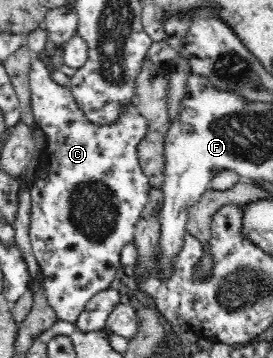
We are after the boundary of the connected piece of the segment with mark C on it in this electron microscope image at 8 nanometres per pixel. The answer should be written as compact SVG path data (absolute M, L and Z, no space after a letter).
M41 57L33 59L31 61L31 67L29 67L29 95L31 112L33 112L33 120L39 129L42 130L46 137L46 145L43 148L45 155L41 155L41 167L49 167L45 171L37 171L37 177L34 186L32 187L31 194L31 222L29 225L29 238L31 248L35 259L38 261L38 267L40 268L42 287L45 290L45 298L47 298L47 304L53 308L53 311L57 314L57 319L76 323L79 314L85 309L87 302L99 292L105 289L109 289L111 283L115 280L117 271L121 267L121 252L125 245L134 242L134 231L139 220L142 217L142 211L147 206L149 201L149 178L143 173L141 165L139 165L139 159L137 157L137 147L139 141L147 135L147 119L145 119L139 110L134 106L131 101L123 103L119 107L119 117L115 123L107 123L107 125L101 125L100 123L93 123L87 119L87 116L81 111L76 99L71 93L70 86L62 86L55 84L53 78L51 78L51 71L45 66L45 62L41 60Z

